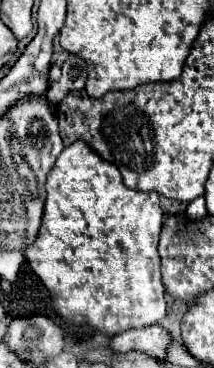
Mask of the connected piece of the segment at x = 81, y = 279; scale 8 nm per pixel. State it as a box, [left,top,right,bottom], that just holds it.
[25,142,167,336]

